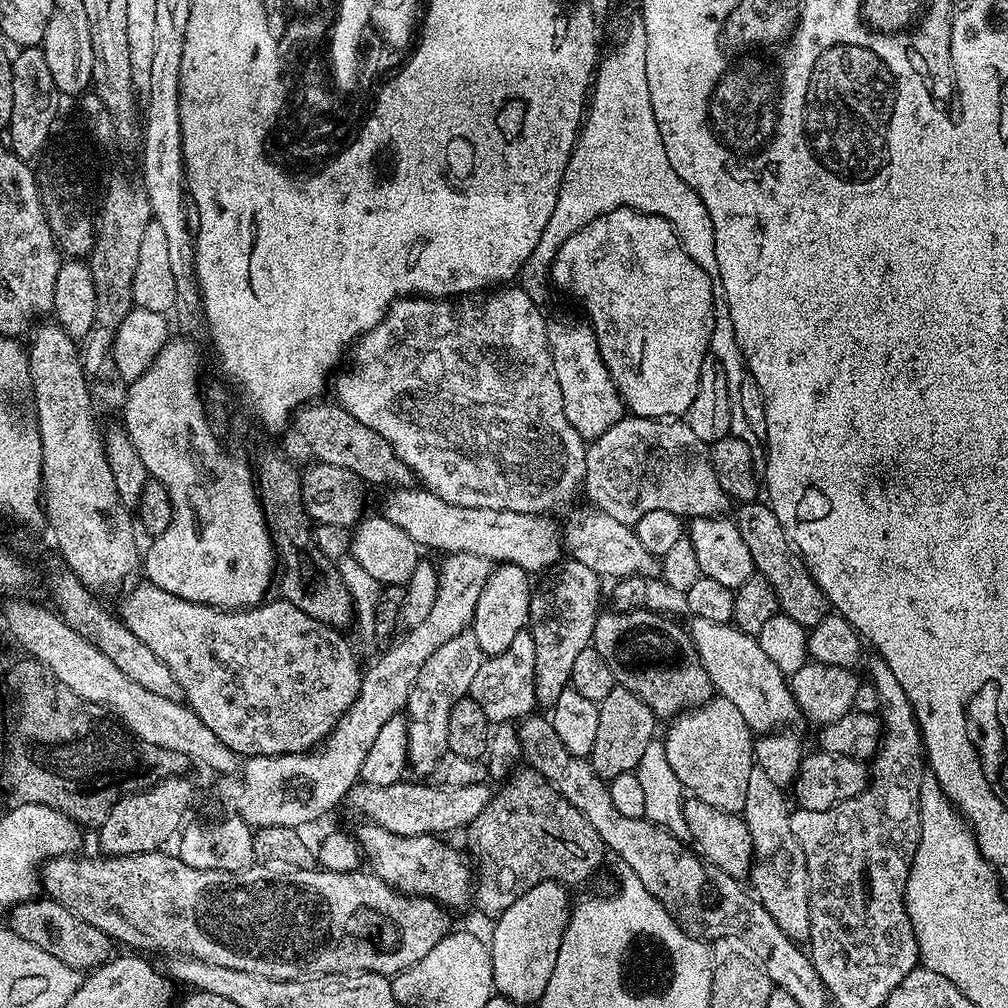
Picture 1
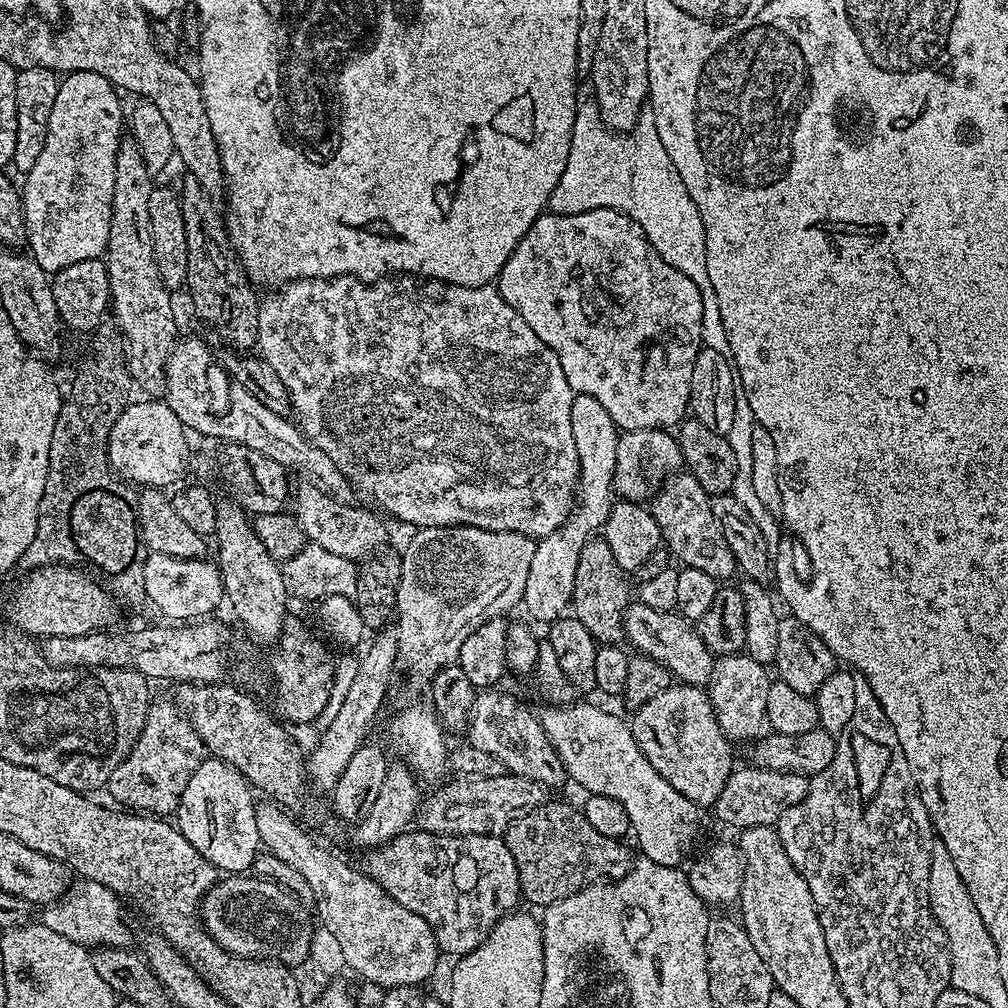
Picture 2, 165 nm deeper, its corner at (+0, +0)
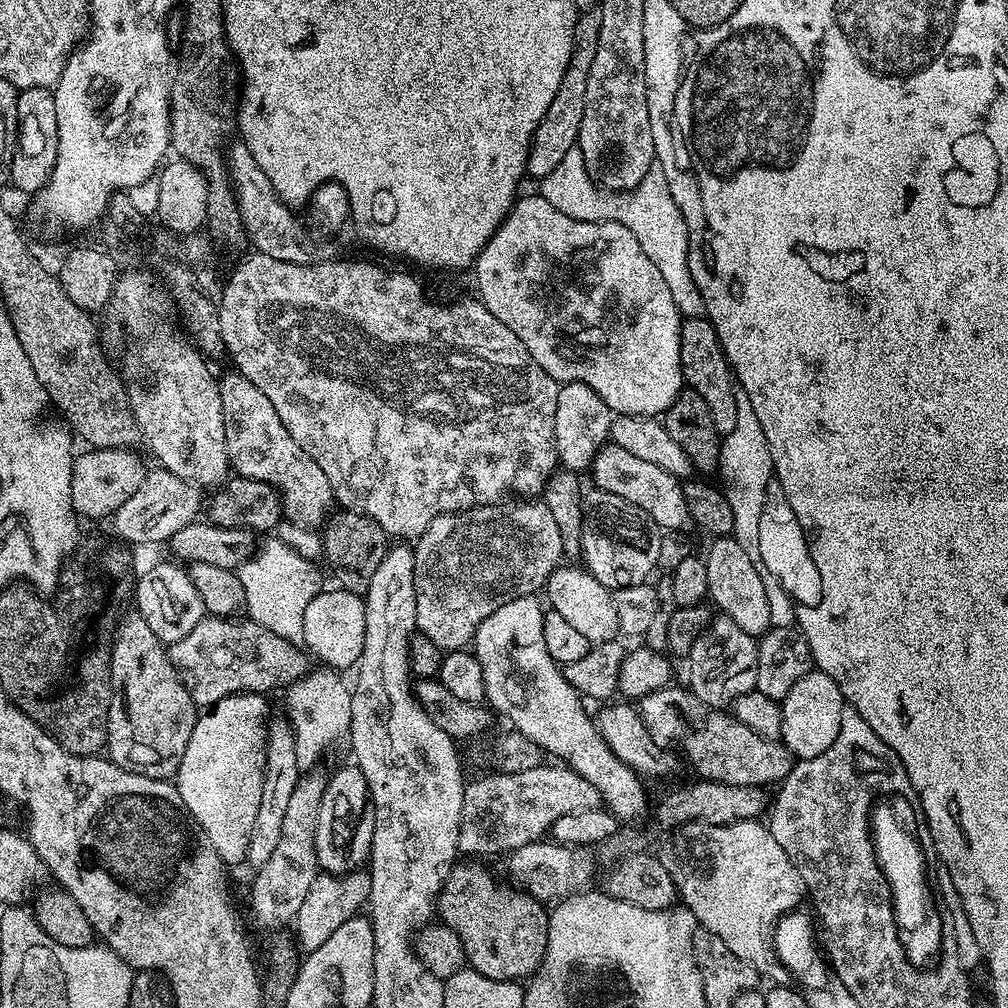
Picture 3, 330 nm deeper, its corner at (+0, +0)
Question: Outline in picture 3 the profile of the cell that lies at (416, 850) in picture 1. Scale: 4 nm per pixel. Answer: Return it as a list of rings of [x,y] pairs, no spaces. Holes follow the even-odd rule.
[[[457,863],[444,879],[444,888],[436,897],[434,908],[442,923],[458,934],[467,967],[486,978],[524,982],[538,970],[546,952],[550,912],[541,901],[535,900],[527,892],[505,884],[496,884],[495,878],[476,864]]]

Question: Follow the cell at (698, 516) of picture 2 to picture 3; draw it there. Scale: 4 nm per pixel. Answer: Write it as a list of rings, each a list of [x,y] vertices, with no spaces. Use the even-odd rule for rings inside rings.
[[[608,442],[600,448],[593,458],[591,474],[593,482],[596,483],[593,485],[599,491],[626,498],[626,502],[638,506],[638,510],[645,512],[661,530],[679,532],[692,524],[690,514],[686,510],[681,481],[662,470],[662,466],[637,458],[635,454],[630,454],[630,450],[622,450],[622,446]]]

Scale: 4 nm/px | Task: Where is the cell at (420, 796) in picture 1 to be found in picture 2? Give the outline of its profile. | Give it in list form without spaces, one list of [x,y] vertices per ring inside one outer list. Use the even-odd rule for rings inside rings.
[[[505,774],[502,776],[465,776],[441,783],[432,797],[423,801],[418,812],[418,828],[421,832],[433,832],[443,836],[503,836],[517,815],[545,803],[544,785],[530,778]]]

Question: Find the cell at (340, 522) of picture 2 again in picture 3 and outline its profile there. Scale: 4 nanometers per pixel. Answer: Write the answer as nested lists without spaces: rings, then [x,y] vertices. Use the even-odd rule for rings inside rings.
[[[229,370],[219,377],[222,394],[222,418],[226,426],[226,450],[231,471],[237,476],[245,476],[258,482],[266,482],[280,495],[283,519],[298,526],[319,529],[326,517],[333,511],[332,487],[322,474],[322,466],[310,458],[290,438],[290,430],[282,426],[278,410],[270,406],[270,398],[250,382],[241,372]]]

